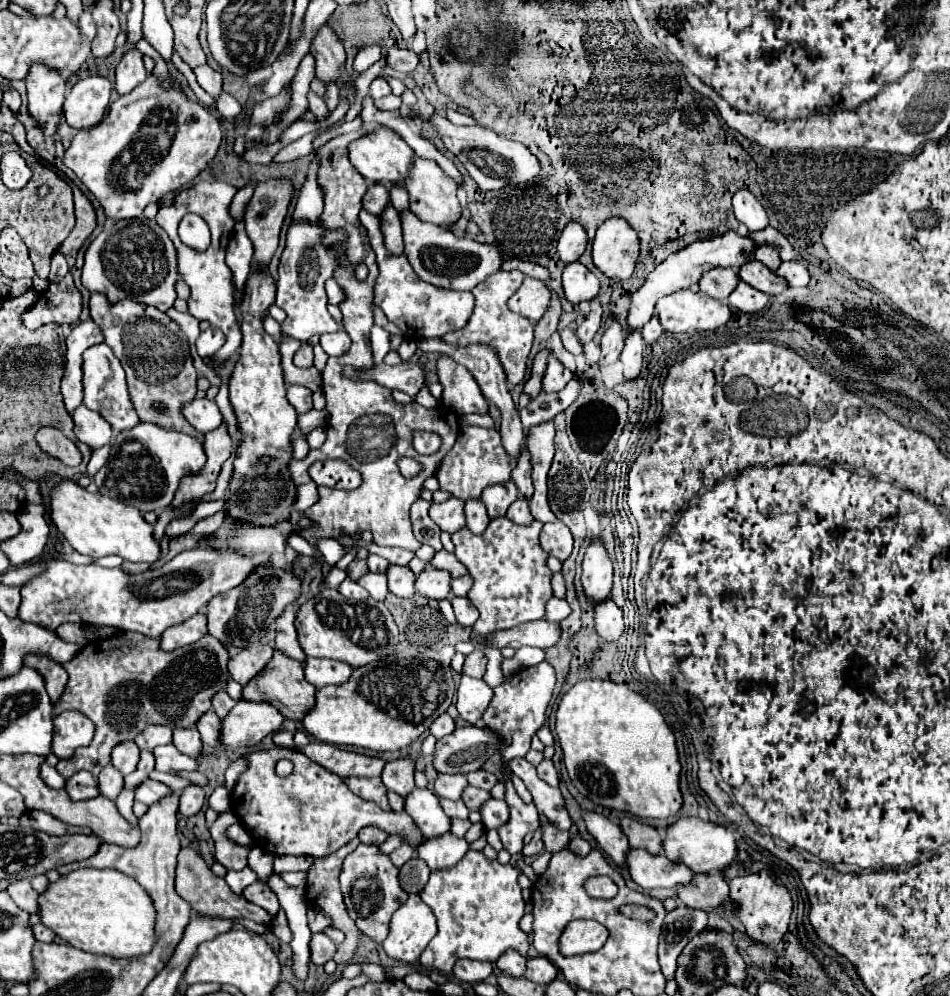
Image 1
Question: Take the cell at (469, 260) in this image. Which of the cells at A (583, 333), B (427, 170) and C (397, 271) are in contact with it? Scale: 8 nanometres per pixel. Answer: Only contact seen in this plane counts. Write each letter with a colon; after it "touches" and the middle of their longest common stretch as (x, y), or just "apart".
A: apart
B: touches (428, 221)
C: touches (428, 281)

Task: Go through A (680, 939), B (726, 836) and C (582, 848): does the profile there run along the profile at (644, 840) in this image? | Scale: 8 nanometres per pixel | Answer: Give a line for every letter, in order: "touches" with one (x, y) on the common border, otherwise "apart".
A: apart
B: touches (662, 843)
C: apart

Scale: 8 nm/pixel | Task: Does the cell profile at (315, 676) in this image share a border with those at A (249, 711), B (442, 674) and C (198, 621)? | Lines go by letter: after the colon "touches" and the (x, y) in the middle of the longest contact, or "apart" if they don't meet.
A: apart
B: touches (339, 684)
C: apart

